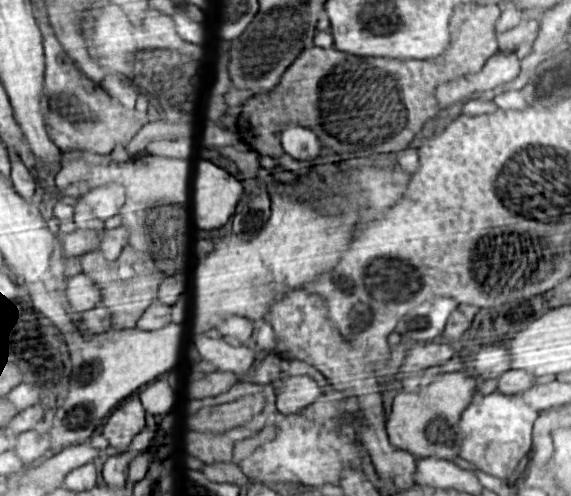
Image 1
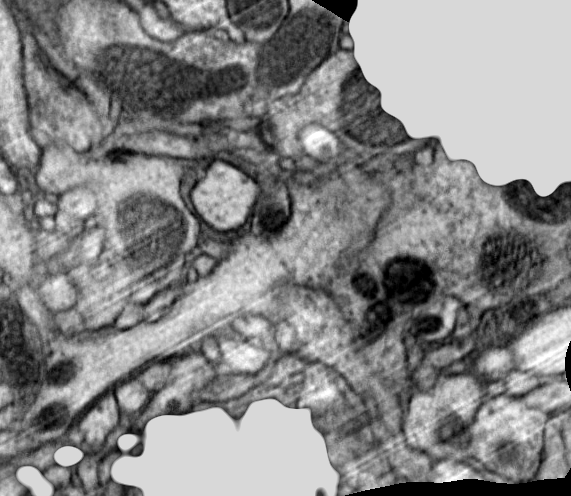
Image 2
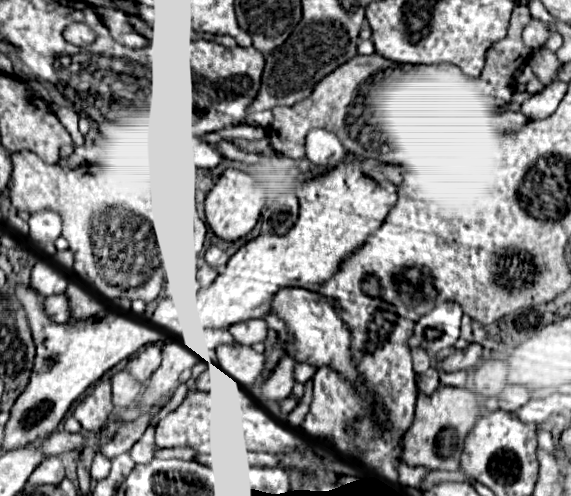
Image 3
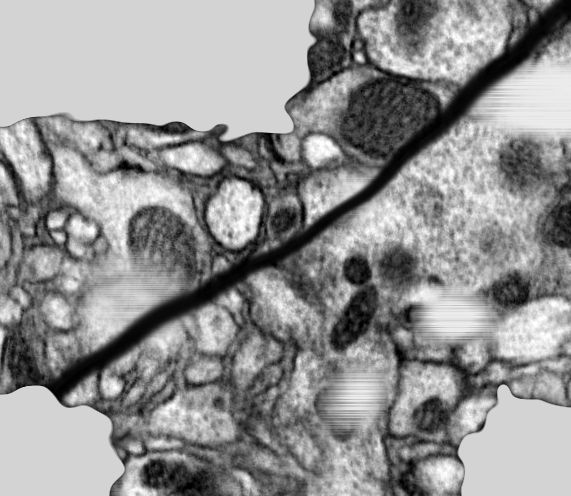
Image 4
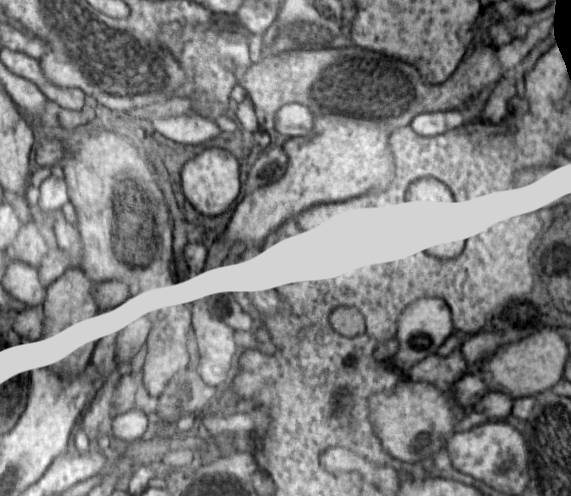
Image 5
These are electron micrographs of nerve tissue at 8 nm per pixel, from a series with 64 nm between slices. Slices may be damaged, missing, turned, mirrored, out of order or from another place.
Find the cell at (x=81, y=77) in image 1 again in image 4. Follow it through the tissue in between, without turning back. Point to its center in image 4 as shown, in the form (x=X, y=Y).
(x=57, y=122)

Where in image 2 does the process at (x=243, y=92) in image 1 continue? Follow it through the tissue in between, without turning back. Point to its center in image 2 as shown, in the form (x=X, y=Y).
(x=257, y=107)

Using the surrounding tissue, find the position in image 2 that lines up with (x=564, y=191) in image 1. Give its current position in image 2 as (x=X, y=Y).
(x=570, y=192)

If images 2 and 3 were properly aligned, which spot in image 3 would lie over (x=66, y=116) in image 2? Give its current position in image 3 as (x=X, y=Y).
(x=34, y=128)

